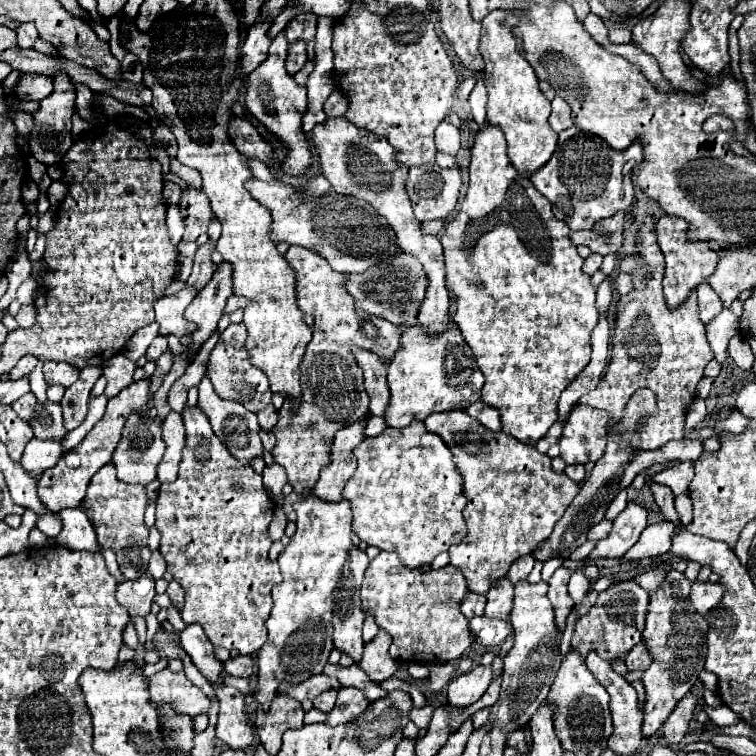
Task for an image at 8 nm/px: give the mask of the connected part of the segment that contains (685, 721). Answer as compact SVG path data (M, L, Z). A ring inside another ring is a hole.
M690 691L686 697L682 697L682 701L678 701L676 709L670 713L670 717L666 719L666 723L662 727L662 735L668 739L666 741L668 745L676 745L682 741L682 737L688 731L690 719L694 717L694 711L698 707L698 701L700 701L700 697L694 691Z

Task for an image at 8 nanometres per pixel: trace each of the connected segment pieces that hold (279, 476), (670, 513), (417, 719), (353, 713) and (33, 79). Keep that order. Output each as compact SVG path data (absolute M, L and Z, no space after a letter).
M274 463L274 465L270 465L270 467L264 469L262 477L264 477L264 487L266 487L268 495L270 495L272 499L280 499L282 487L284 487L284 483L286 483L286 473L284 473L284 469L282 469L278 463Z
M652 483L652 485L650 485L650 491L652 491L654 501L656 501L656 505L660 507L662 515L664 515L666 519L670 519L670 521L676 523L675 532L681 531L683 525L680 519L678 519L676 511L674 511L674 493L672 493L672 489L666 487L666 485L660 485L660 483Z
M426 705L426 707L422 707L422 709L416 709L416 707L414 707L412 713L410 713L410 719L412 719L420 729L424 729L424 727L428 727L428 723L430 723L432 711L434 711L432 705Z
M340 687L338 689L338 699L336 699L336 707L328 713L326 723L328 725L342 725L342 723L350 723L354 721L370 703L366 701L364 693L358 691L356 687Z
M22 75L16 83L16 97L24 101L42 101L54 89L54 81L44 75Z

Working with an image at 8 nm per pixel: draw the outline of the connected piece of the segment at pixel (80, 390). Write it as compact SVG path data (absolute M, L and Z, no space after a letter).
M86 367L80 371L80 377L76 383L72 383L66 393L64 399L60 401L62 411L64 411L64 425L66 429L74 429L78 427L86 413L88 413L88 397L90 397L90 389L96 383L96 379L102 375L102 367Z

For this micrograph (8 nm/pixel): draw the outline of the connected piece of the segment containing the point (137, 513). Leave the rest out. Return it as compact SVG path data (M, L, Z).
M112 463L104 465L102 471L98 471L86 491L86 497L82 499L80 507L84 509L86 517L90 519L98 543L106 549L112 549L116 553L120 571L124 577L140 577L146 573L150 549L148 549L148 527L144 523L144 509L148 505L146 489L142 485L130 485L116 477L116 467Z

